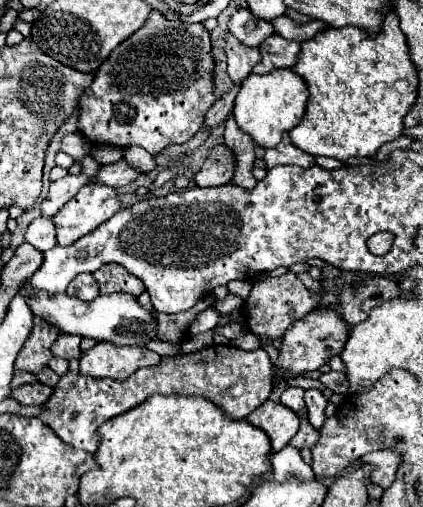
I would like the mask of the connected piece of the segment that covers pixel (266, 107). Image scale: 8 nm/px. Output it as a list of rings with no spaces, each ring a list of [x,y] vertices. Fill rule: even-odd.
[[[280,68],[276,72],[258,76],[250,74],[234,100],[234,118],[238,126],[252,136],[252,140],[264,148],[274,148],[280,144],[282,134],[292,130],[292,126],[298,126],[304,116],[304,106],[308,100],[308,86],[302,76],[292,72],[290,68]]]

